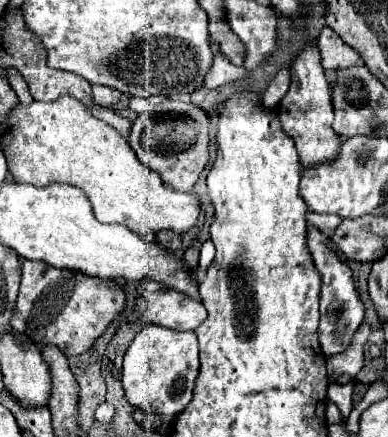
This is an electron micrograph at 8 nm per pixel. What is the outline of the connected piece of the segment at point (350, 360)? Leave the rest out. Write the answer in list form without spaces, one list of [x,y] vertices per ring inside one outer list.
[[[361,324],[361,328],[357,330],[357,334],[353,336],[349,347],[333,356],[328,356],[326,360],[326,368],[328,378],[331,382],[339,376],[339,374],[347,374],[347,376],[355,376],[364,365],[365,346],[371,335],[371,328],[367,324]]]

